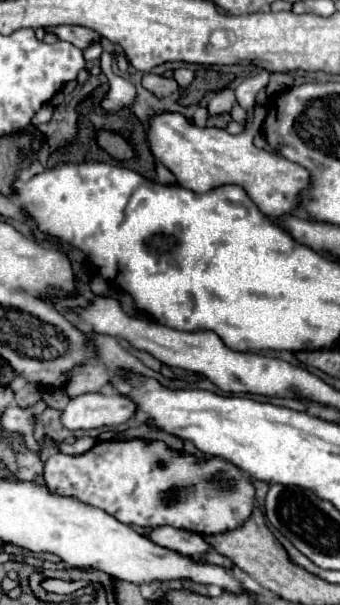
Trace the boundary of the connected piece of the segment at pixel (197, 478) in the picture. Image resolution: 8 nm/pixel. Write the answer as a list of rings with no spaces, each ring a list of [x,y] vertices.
[[[99,441],[91,451],[77,457],[55,453],[47,463],[43,463],[43,475],[53,493],[77,497],[83,503],[103,509],[121,523],[139,527],[171,525],[199,535],[223,533],[227,529],[235,529],[235,525],[243,525],[243,517],[251,513],[251,505],[255,503],[255,489],[251,489],[249,475],[229,461],[211,457],[201,463],[189,453],[175,453],[175,457],[171,457],[171,453],[167,453],[167,445],[161,441],[155,441],[155,445],[143,445],[143,441]]]

